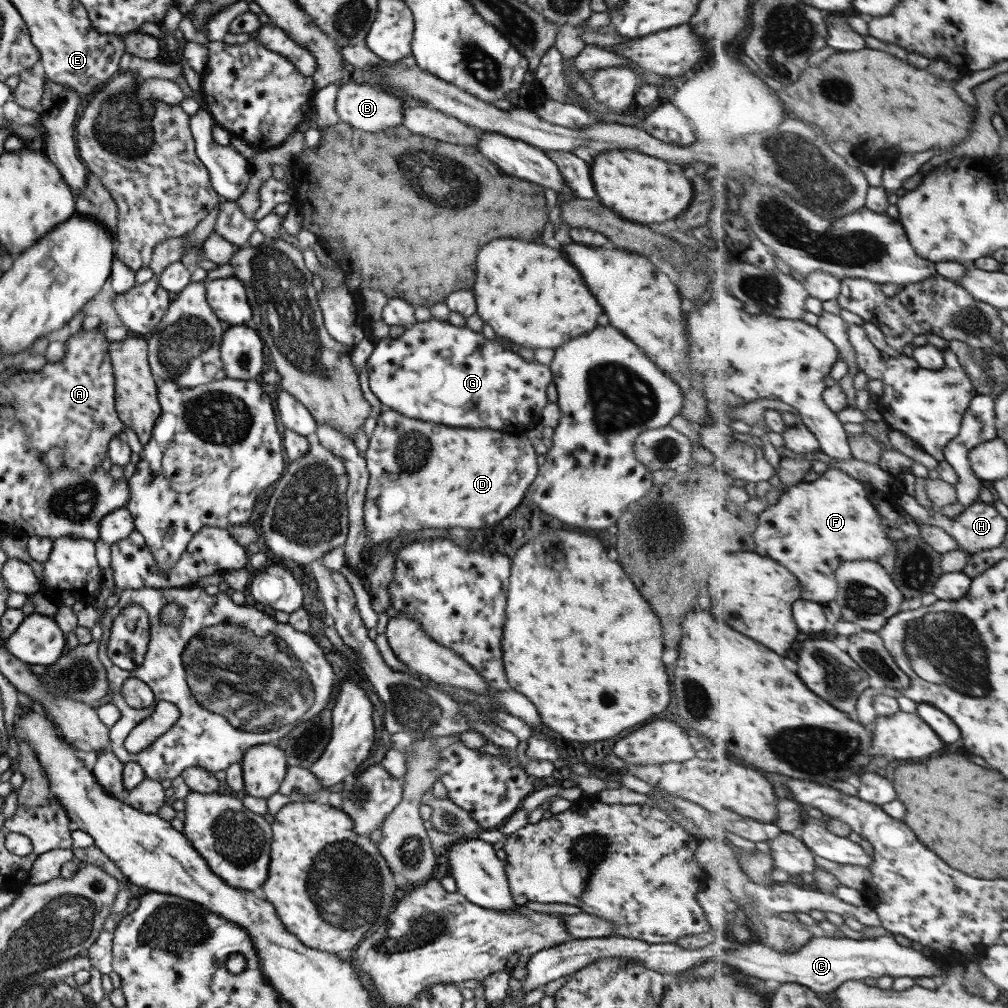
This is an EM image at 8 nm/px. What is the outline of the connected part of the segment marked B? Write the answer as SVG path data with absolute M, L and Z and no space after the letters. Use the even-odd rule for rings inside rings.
M347 80L338 84L335 94L334 110L339 123L365 131L377 132L401 125L401 113L407 102L399 96L391 96L385 90L372 84L357 84Z

